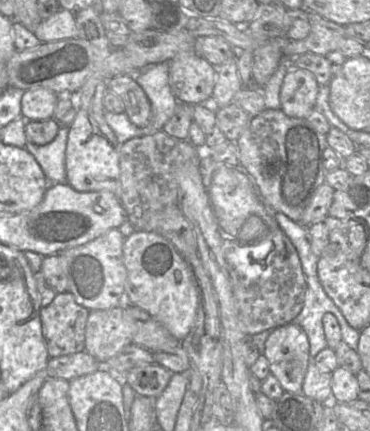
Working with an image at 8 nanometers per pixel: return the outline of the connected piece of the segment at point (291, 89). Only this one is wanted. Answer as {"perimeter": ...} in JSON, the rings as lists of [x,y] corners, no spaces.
{"perimeter":[[[293,68],[286,73],[281,85],[280,110],[289,117],[304,118],[314,109],[319,88],[310,71]]]}

